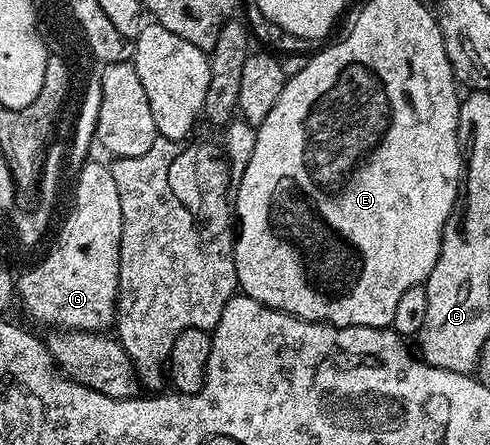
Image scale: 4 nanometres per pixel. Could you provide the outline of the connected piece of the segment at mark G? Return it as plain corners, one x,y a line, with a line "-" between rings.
86,161
77,168
78,180
74,183
74,208
62,227
62,236
47,259
42,259
31,271
26,271
16,279
16,295
26,306
26,311
38,323
47,323
50,329
68,331
93,331
102,333
106,326
116,319
118,305
118,278
120,277
120,241
122,240
122,214
120,213
120,193
112,173
104,162

